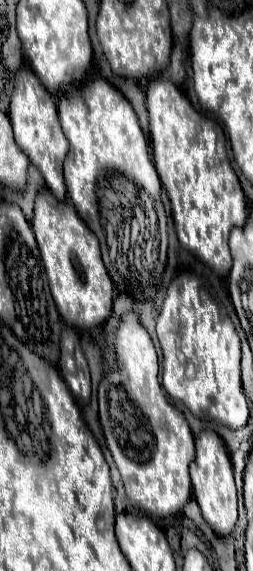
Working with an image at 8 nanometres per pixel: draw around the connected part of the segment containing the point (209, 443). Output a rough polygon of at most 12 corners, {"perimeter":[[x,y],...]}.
{"perimeter":[[199,433],[189,467],[193,497],[219,537],[237,523],[229,455]]}

